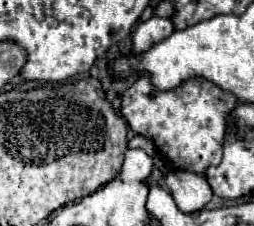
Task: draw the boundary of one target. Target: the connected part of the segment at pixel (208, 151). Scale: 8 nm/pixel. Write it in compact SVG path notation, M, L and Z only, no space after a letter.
M136 79L122 95L120 113L134 133L154 141L158 151L170 159L172 167L202 173L210 163L214 165L222 159L226 115L234 109L236 103L238 99L234 95L202 79L186 81L182 87L168 93L154 91L148 79Z

